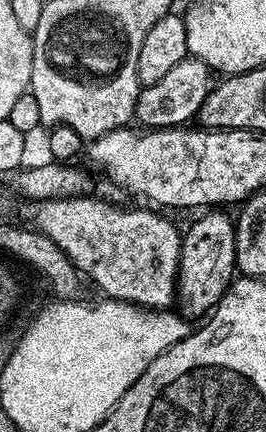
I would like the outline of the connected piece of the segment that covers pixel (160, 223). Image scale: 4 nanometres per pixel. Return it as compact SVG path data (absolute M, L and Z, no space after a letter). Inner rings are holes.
M96 197L82 199L36 199L24 202L24 224L43 234L64 251L76 270L92 284L101 281L98 290L109 299L124 299L148 309L167 309L176 302L176 283L179 279L179 258L183 236L158 210L146 211L143 207L118 207Z

